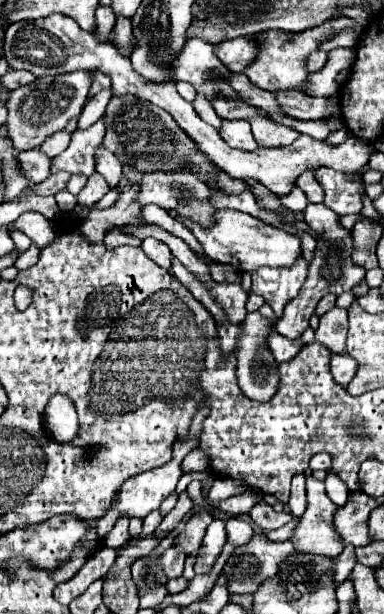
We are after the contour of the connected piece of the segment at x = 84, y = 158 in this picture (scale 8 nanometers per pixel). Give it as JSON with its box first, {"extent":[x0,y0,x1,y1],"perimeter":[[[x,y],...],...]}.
{"extent":[53,118,105,176],"perimeter":[[[103,118],[97,120],[87,130],[75,130],[69,148],[53,160],[53,172],[67,170],[67,172],[73,172],[73,174],[91,176],[95,172],[95,160],[93,160],[95,148],[101,146],[103,136],[105,136]]]}

